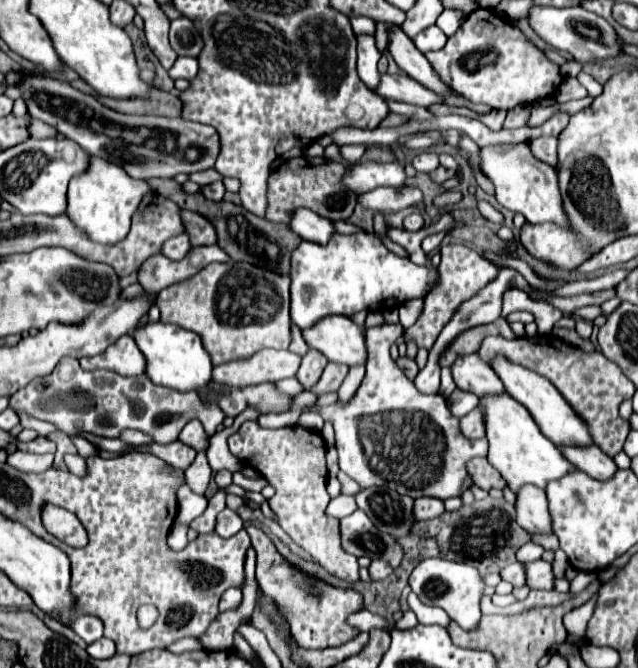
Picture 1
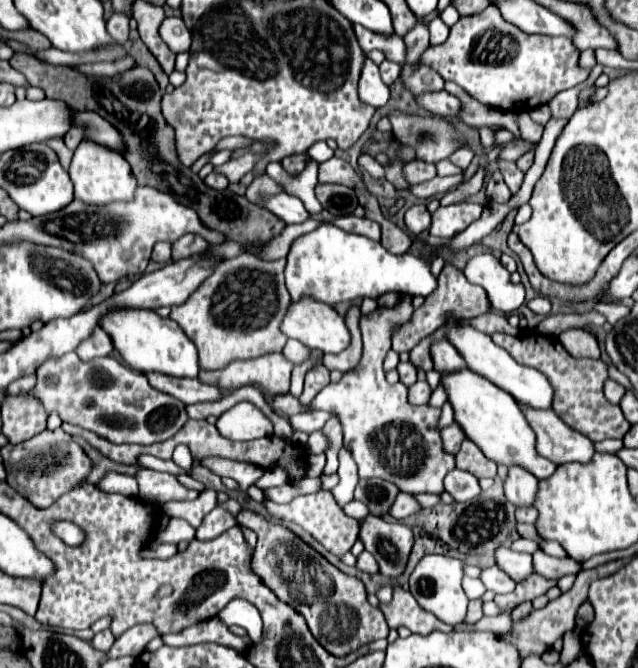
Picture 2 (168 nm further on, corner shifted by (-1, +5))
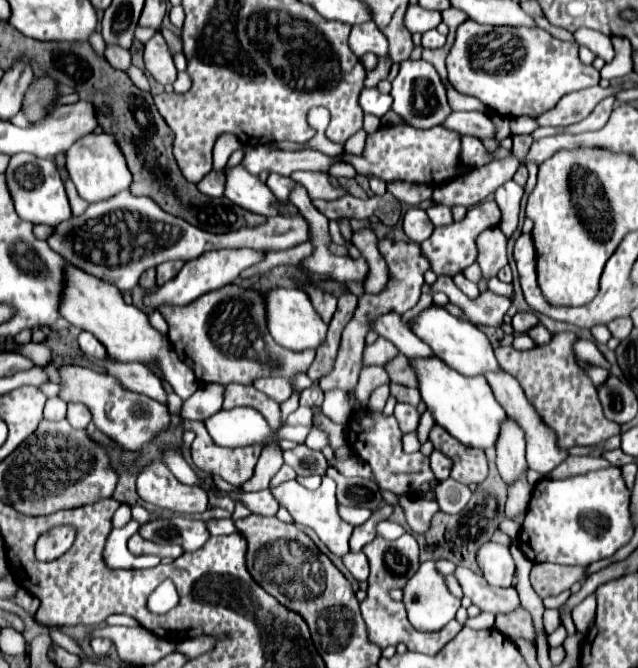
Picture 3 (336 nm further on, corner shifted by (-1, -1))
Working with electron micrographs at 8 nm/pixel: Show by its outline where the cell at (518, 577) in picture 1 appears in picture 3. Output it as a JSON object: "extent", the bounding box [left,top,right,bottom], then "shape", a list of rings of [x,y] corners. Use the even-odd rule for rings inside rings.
{"extent":[456,566,520,614],"shape":[[[458,566],[456,578],[464,590],[464,596],[468,596],[472,600],[472,604],[476,604],[484,612],[492,612],[492,614],[510,612],[520,604],[516,588],[490,586],[482,574],[476,574],[468,568]]]}

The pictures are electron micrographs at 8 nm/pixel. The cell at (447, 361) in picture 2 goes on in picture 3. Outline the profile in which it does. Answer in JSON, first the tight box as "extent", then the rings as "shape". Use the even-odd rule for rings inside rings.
{"extent":[374,314,436,360],"shape":[[[384,314],[380,320],[376,320],[374,328],[382,338],[390,340],[404,356],[416,360],[416,358],[434,358],[436,354],[424,340],[420,340],[402,320],[398,314]]]}

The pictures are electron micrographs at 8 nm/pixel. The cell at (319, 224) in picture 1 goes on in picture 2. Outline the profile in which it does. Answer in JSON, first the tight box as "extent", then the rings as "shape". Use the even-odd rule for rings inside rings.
{"extent":[262,194,308,224],"shape":[[[272,194],[272,198],[262,198],[262,206],[276,214],[286,224],[298,224],[308,218],[304,204],[288,194]]]}

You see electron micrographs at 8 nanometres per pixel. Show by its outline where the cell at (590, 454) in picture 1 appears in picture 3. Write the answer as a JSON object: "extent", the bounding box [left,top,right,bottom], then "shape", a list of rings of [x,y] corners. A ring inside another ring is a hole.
{"extent":[486,372,568,474],"shape":[[[496,372],[496,376],[486,376],[496,400],[500,400],[502,408],[508,412],[508,416],[512,420],[516,420],[516,424],[524,430],[526,434],[526,460],[528,460],[528,466],[532,470],[538,470],[540,474],[548,474],[552,472],[558,464],[562,464],[566,458],[568,458],[568,450],[566,448],[558,448],[558,438],[556,438],[556,432],[552,428],[548,428],[548,424],[544,424],[542,416],[538,414],[538,410],[534,408],[534,404],[526,398],[524,390],[520,388],[518,380],[506,372]]]}

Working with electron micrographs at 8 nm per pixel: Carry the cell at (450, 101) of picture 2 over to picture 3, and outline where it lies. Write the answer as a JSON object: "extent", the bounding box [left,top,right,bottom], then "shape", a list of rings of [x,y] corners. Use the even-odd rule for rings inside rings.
{"extent":[444,112,494,138],"shape":[[[452,112],[444,122],[444,128],[454,130],[458,134],[468,134],[476,138],[492,138],[494,136],[494,124],[490,122],[488,114],[484,112]]]}

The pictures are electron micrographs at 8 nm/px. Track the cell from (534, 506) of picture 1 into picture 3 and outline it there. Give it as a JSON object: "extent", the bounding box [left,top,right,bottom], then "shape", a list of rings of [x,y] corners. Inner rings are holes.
{"extent":[496,420,528,486],"shape":[[[508,420],[508,424],[504,424],[504,432],[500,434],[500,440],[496,442],[496,466],[502,480],[508,486],[516,482],[528,468],[524,450],[526,450],[526,442],[522,428],[518,428],[514,420]]]}

